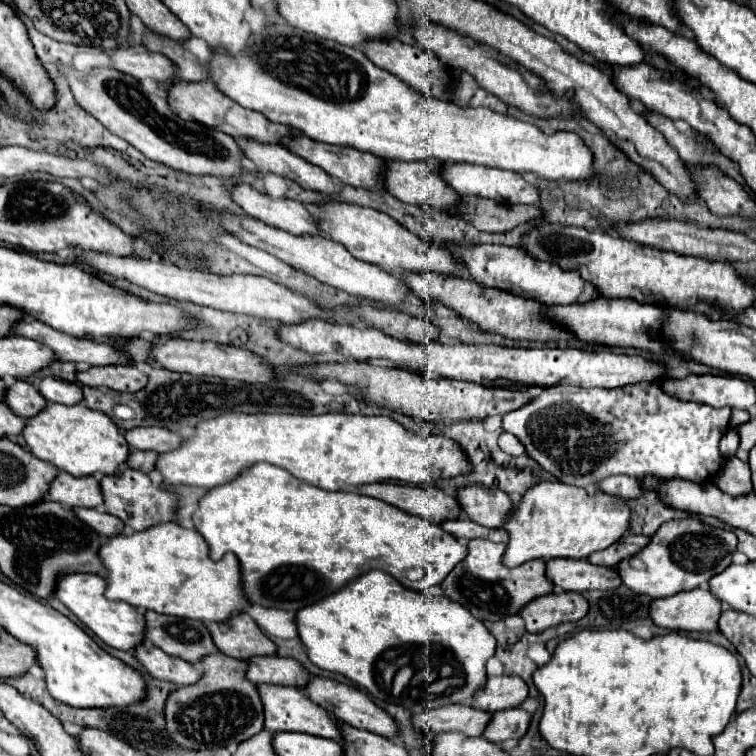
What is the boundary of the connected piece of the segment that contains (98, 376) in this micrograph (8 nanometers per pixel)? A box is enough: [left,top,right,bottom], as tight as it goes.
[76,364,148,392]

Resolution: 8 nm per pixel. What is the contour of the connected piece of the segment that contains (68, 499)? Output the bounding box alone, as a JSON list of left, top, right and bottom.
[50,472,102,508]

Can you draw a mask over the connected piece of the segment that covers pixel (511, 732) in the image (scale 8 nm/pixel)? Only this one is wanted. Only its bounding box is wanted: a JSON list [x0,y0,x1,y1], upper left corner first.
[484,708,532,744]

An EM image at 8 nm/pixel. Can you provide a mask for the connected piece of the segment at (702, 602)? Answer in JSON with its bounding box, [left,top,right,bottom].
[650,588,722,632]

